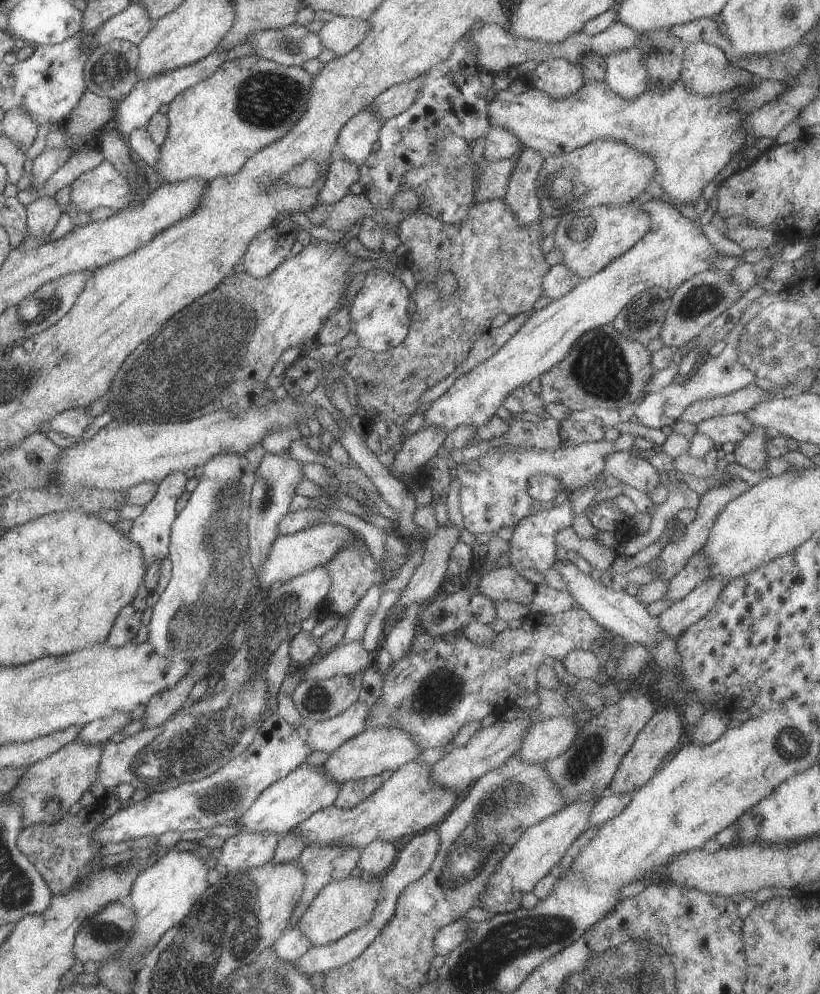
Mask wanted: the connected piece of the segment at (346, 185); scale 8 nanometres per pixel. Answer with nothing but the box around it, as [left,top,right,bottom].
[320,157,360,204]

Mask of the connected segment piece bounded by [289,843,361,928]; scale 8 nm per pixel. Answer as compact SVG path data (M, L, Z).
M308 844L298 860L305 872L304 894L293 910L289 928L296 926L324 886L350 877L360 857L361 849L358 847Z

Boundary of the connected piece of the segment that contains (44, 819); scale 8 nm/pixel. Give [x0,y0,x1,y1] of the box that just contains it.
[6,739,104,828]

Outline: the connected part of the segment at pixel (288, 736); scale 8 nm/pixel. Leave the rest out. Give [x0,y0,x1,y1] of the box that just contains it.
[92,713,311,845]

